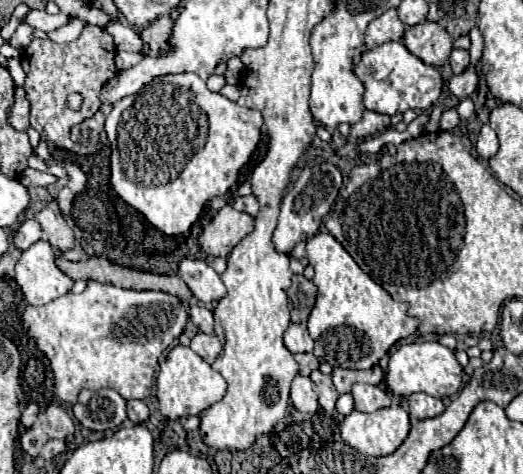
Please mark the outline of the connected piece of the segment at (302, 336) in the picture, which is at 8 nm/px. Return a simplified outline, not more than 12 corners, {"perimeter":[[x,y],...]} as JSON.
{"perimeter":[[289,324],[283,342],[293,354],[313,350],[305,324]]}

